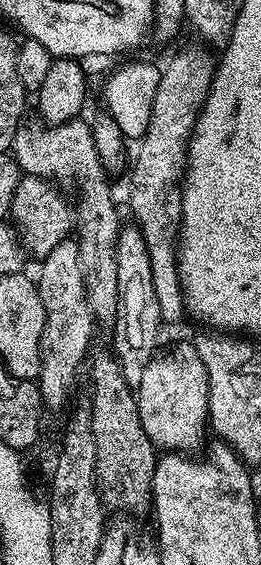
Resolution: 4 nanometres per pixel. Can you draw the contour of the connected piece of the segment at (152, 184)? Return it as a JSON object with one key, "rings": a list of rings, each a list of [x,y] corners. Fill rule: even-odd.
{"rings":[[[184,49],[181,53],[176,53],[168,61],[168,66],[160,69],[160,78],[156,84],[154,91],[154,99],[152,100],[152,115],[148,130],[139,138],[140,146],[136,149],[136,162],[132,165],[132,213],[134,216],[134,224],[142,231],[142,239],[146,239],[146,251],[150,253],[150,272],[154,275],[154,295],[158,295],[158,311],[160,312],[161,322],[185,320],[186,310],[184,308],[184,292],[182,291],[182,283],[180,282],[180,272],[178,271],[178,263],[176,262],[176,254],[178,252],[178,238],[180,236],[180,191],[182,188],[182,178],[184,170],[188,168],[188,140],[192,138],[192,129],[196,125],[196,119],[204,105],[204,101],[211,91],[212,78],[214,74],[214,61],[202,49]]]}

